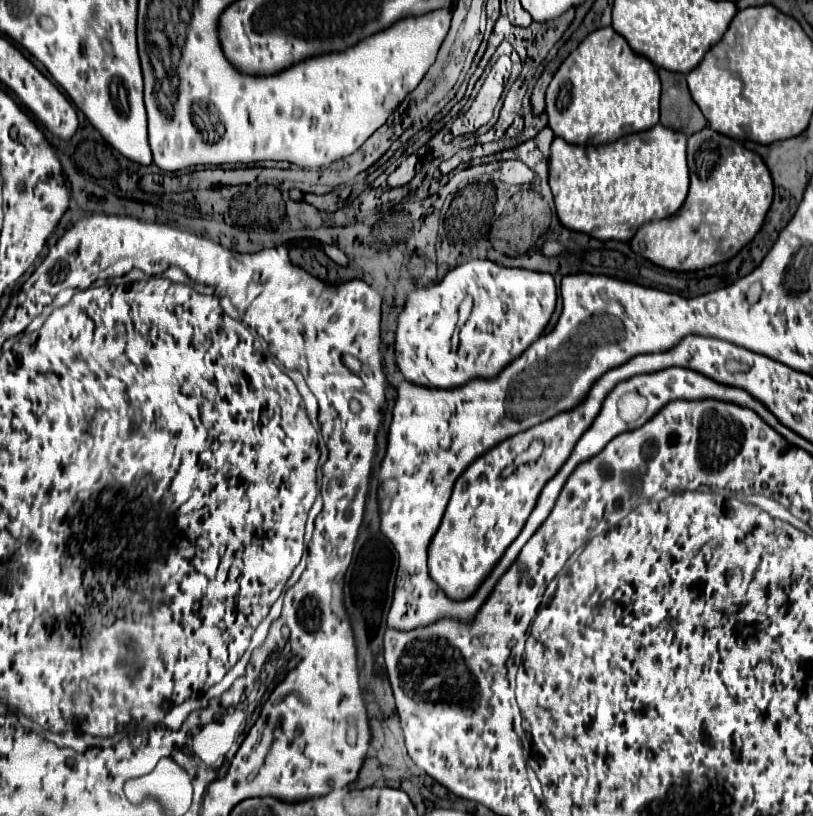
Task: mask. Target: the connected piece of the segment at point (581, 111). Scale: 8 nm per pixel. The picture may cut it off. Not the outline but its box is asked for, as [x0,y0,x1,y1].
[546,28,660,146]

